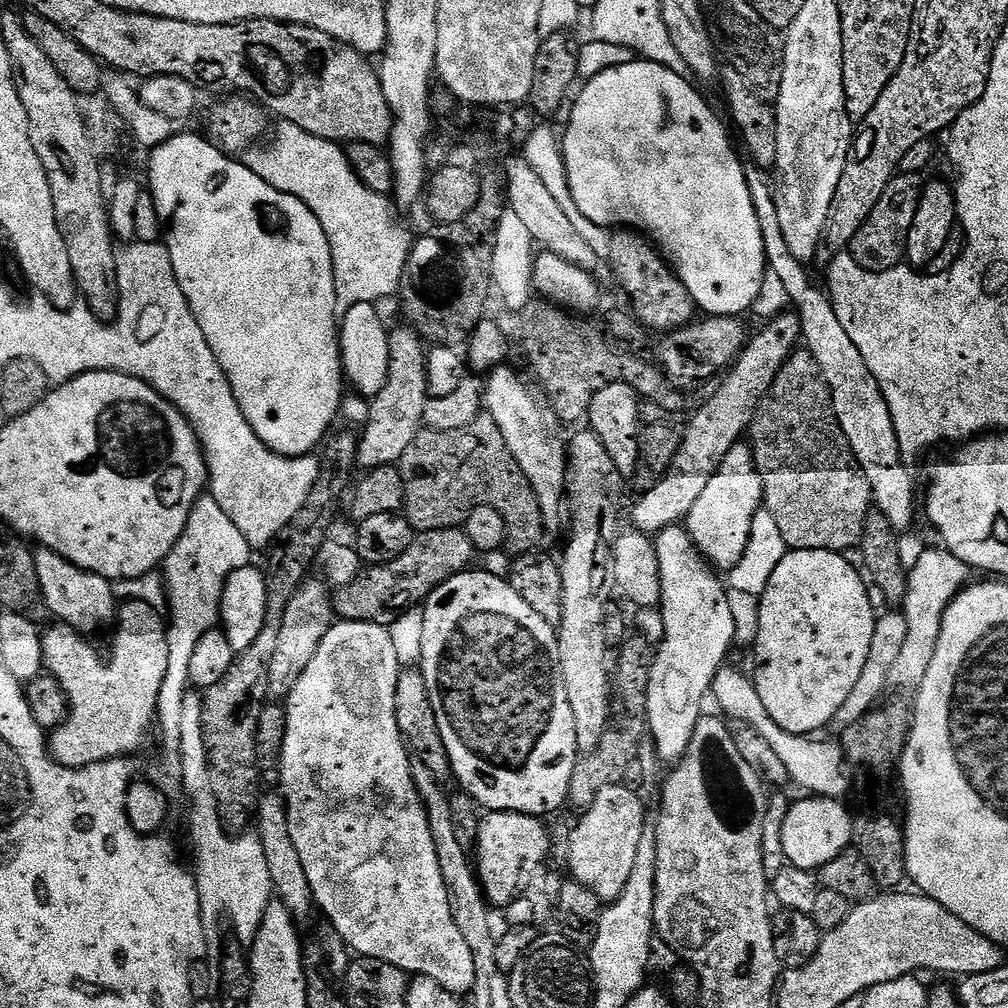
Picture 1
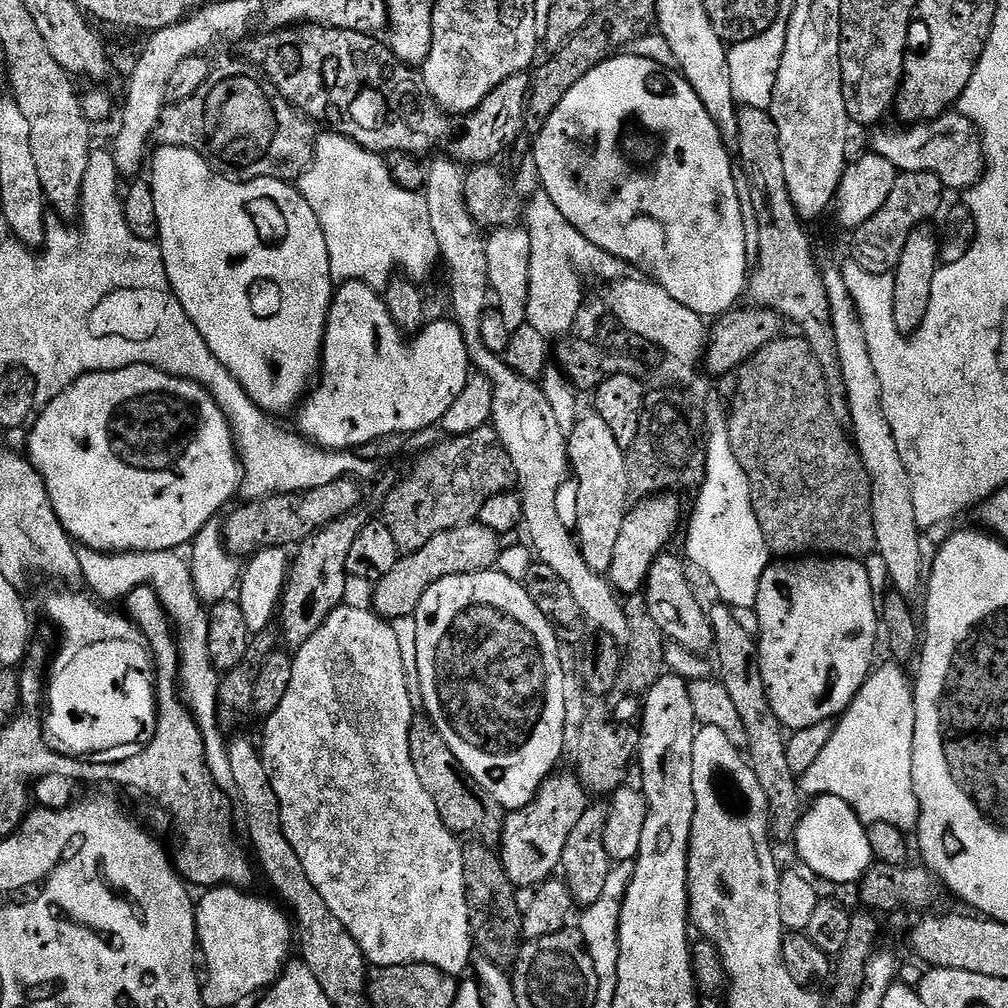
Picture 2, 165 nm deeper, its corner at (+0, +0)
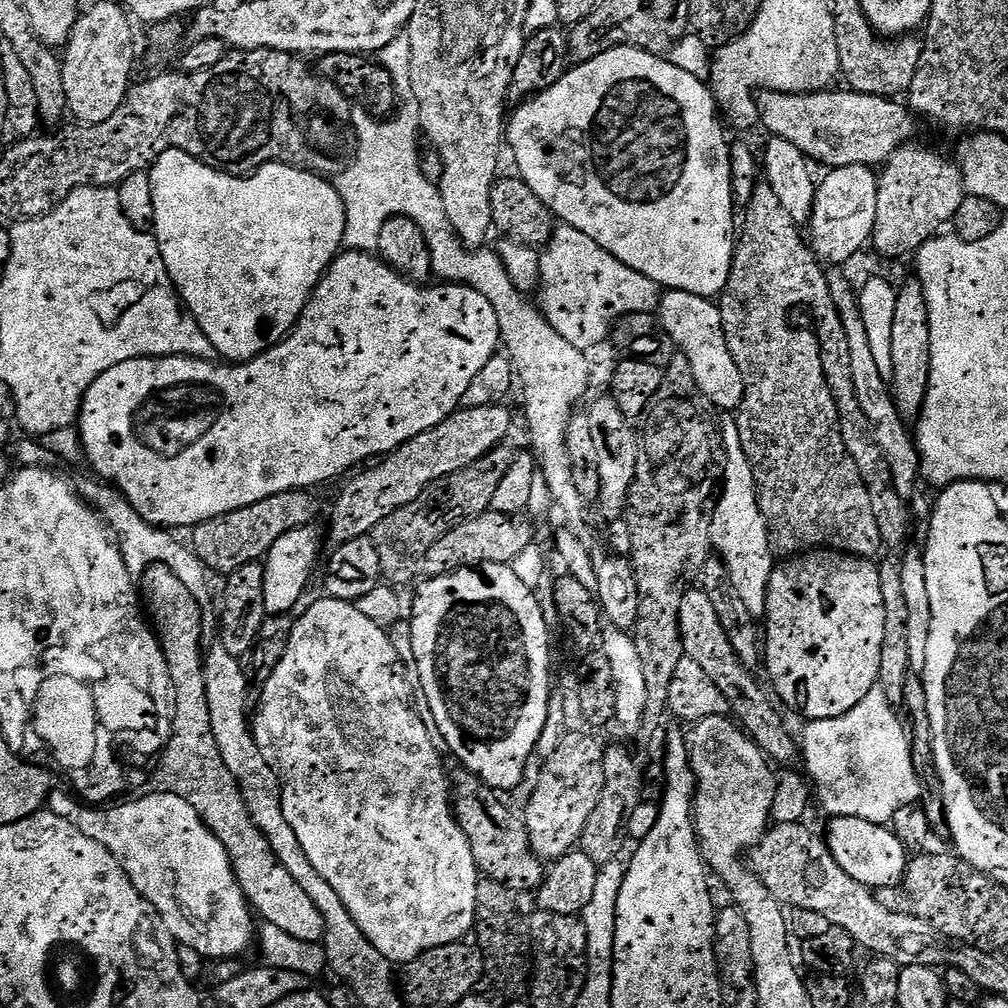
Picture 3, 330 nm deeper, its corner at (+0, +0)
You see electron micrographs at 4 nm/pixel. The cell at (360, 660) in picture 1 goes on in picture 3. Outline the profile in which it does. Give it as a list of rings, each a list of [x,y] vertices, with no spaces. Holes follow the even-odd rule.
[[[323,598],[316,600],[304,613],[299,614],[290,634],[289,645],[277,666],[264,680],[264,689],[260,692],[260,705],[255,705],[254,719],[251,721],[252,735],[256,738],[258,750],[262,750],[262,758],[276,772],[280,780],[280,790],[284,793],[284,813],[286,822],[294,830],[294,838],[302,846],[306,858],[310,858],[310,866],[322,874],[324,883],[334,886],[334,894],[342,898],[346,910],[354,918],[354,922],[366,934],[366,938],[393,965],[406,966],[423,952],[434,950],[438,946],[454,944],[465,939],[464,936],[472,928],[478,917],[476,891],[482,879],[482,873],[474,862],[474,854],[466,834],[462,834],[460,823],[452,807],[450,776],[440,765],[440,752],[437,741],[430,731],[427,719],[416,709],[416,700],[412,697],[414,684],[408,681],[410,668],[400,661],[396,653],[396,644],[387,636],[383,627],[377,625],[365,614],[356,609],[355,603],[347,600]]]

